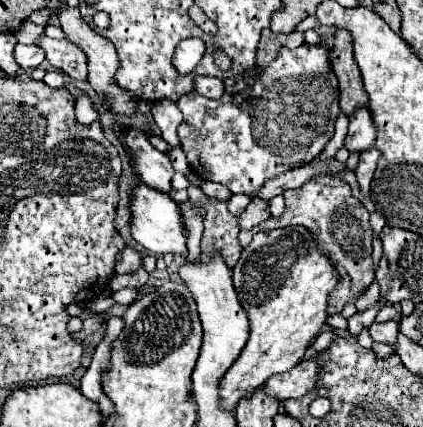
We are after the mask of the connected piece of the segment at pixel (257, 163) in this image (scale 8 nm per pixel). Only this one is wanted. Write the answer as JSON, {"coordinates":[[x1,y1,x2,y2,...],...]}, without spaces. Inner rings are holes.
{"coordinates":[[305,43,297,49,281,47,277,59,255,77,251,97,241,105,231,103,231,95,243,89,241,81,227,87,223,97,215,101,195,91,183,95,177,101,185,117,185,123,179,125,179,141,191,171,201,181,215,181,231,193,255,197,265,181,315,159,333,137,339,113,339,85,327,53,325,43],[191,129,203,135,201,143,189,137]]}

